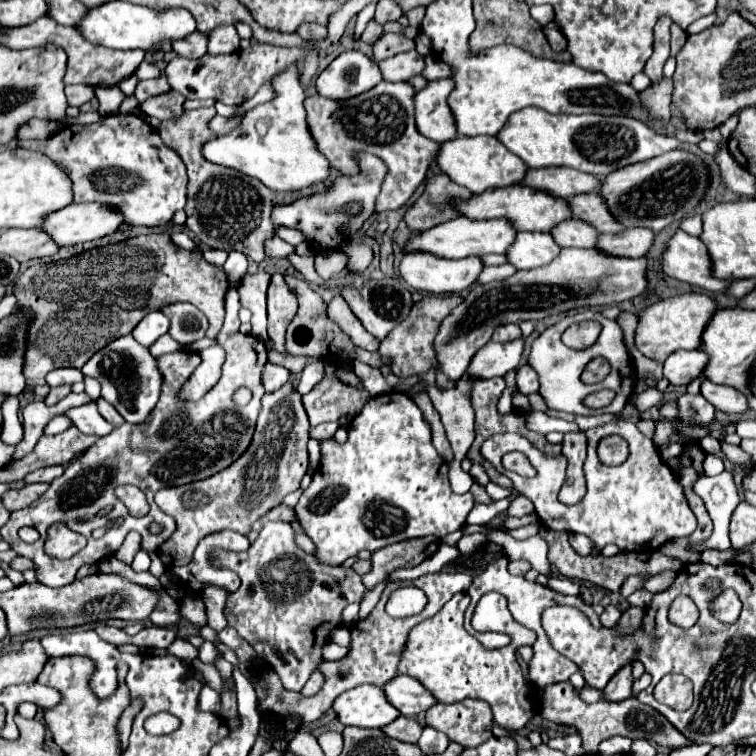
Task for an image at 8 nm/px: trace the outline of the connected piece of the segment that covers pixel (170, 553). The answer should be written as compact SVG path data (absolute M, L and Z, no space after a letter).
M292 378L276 392L264 396L256 432L248 450L220 474L178 488L164 488L156 494L156 504L166 514L174 516L178 528L158 556L166 568L190 564L198 542L220 530L234 530L244 536L252 532L252 524L268 510L282 504L284 496L300 488L302 476L308 472L308 416L302 406L302 396L294 390Z

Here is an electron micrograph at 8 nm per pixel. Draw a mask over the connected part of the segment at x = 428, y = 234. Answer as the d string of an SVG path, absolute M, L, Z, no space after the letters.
M458 216L448 220L440 226L424 230L424 234L414 234L406 250L428 250L432 254L440 254L442 258L466 258L466 256L484 256L484 254L506 254L510 244L516 240L516 228L508 218L494 218L494 220L470 220Z

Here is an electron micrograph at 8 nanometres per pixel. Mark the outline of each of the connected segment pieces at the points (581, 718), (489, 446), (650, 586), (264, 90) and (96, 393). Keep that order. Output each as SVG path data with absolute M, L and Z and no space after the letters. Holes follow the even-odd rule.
M556 682L552 686L544 686L538 690L540 692L540 704L542 704L542 716L550 722L556 724L566 724L566 726L574 726L580 736L582 736L582 748L586 754L596 754L598 752L598 744L610 736L626 736L630 740L646 738L648 742L654 742L662 748L674 750L674 748L682 748L682 746L690 746L692 742L688 738L684 738L684 734L680 734L660 712L652 710L650 706L644 706L640 702L636 702L636 698L626 698L622 702L596 702L596 704L586 704L580 696L578 690L570 684L570 682Z
M618 420L618 422L610 422L606 426L598 426L598 428L592 428L586 432L586 438L588 438L588 456L586 456L586 462L584 462L584 474L586 474L586 496L574 504L574 506L566 506L558 500L558 492L560 492L560 486L562 486L566 479L567 460L559 454L554 456L544 456L544 452L540 452L535 448L524 436L520 434L498 434L498 436L490 436L488 442L484 442L484 458L490 460L490 463L500 472L504 474L514 482L514 488L524 494L526 498L530 498L536 506L536 512L538 512L538 518L542 520L542 524L546 528L552 528L552 530L572 530L572 532L582 532L586 534L592 542L594 542L594 552L598 554L606 544L616 544L620 546L624 552L656 552L662 544L666 544L668 540L676 540L676 538L682 538L682 536L688 536L692 534L692 530L696 530L696 518L688 506L688 500L684 496L684 490L682 490L682 484L678 480L678 476L670 470L670 466L660 458L658 454L658 448L652 440L648 440L638 428L634 422L628 422L628 420ZM610 434L618 434L622 436L626 442L628 442L628 448L630 448L630 454L628 454L628 460L620 466L604 466L598 456L596 456L596 446L598 442L604 438L604 436L610 436ZM510 450L524 450L524 454L528 456L532 466L536 468L536 476L534 478L524 478L524 476L518 476L510 470L506 470L502 466L502 454L510 452Z
M666 570L666 572L662 572L662 574L650 576L648 582L644 584L644 588L650 590L650 592L654 592L654 594L656 594L656 592L664 592L664 590L674 582L674 578L676 578L676 572Z
M264 84L252 100L248 100L248 102L244 102L244 104L240 106L240 112L238 112L238 114L246 114L246 110L250 110L252 106L256 106L256 104L260 104L260 102L268 102L268 100L272 100L272 98L274 98L272 86L270 86L270 84Z
M84 376L83 382L85 385L85 392L91 400L96 400L101 396L101 386L98 380L92 377Z

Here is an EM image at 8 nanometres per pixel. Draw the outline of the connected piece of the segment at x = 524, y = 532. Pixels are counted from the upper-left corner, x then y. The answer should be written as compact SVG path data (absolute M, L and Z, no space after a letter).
M531 524L519 529L509 530L506 528L506 530L508 530L508 532L506 533L510 534L510 536L512 536L513 538L516 538L517 540L524 540L537 535L539 526Z

